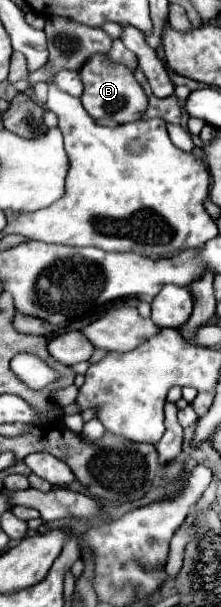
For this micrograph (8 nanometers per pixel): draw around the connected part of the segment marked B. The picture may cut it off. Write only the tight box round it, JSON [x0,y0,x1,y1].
[80,55,148,123]

